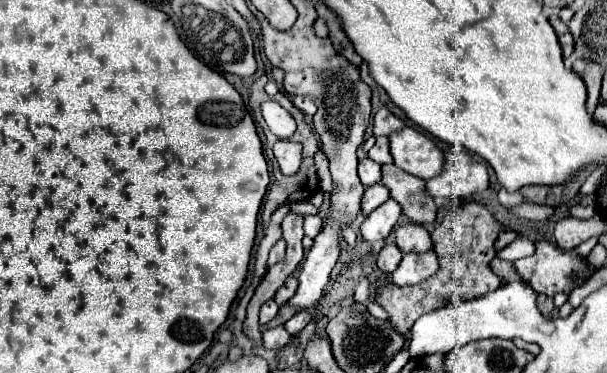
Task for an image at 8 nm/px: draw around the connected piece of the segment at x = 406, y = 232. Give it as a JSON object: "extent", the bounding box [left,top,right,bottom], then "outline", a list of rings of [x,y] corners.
{"extent":[395,222,433,252],"outline":[[[415,222],[399,224],[395,228],[395,240],[403,252],[427,252],[429,248],[433,248],[429,232]]]}

